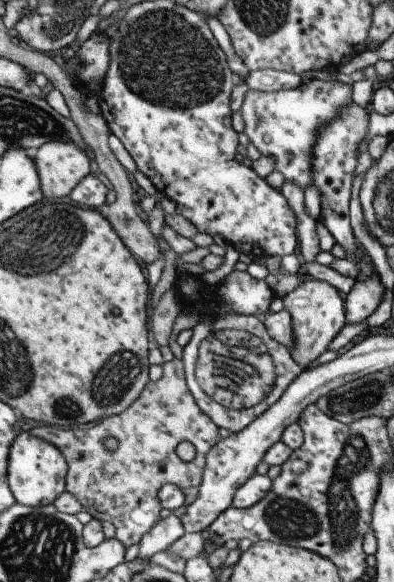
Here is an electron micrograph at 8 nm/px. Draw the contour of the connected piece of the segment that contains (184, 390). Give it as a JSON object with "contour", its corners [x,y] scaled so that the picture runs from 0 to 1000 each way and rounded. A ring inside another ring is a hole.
{"contour":[[[439,615],[434,620],[416,622],[409,627],[411,631],[411,644],[401,653],[386,655],[378,653],[371,656],[365,668],[355,674],[355,679],[322,699],[315,701],[315,706],[297,710],[294,713],[264,715],[254,727],[241,727],[236,734],[223,734],[223,737],[195,737],[188,735],[147,735],[142,732],[127,730],[107,730],[99,734],[89,734],[79,737],[76,742],[84,749],[107,753],[117,756],[122,761],[129,761],[152,775],[170,796],[170,814],[165,816],[165,842],[185,851],[195,863],[206,868],[208,878],[218,878],[228,888],[239,893],[249,893],[251,897],[279,897],[292,905],[292,924],[310,933],[317,940],[330,940],[330,936],[340,936],[340,933],[353,933],[353,926],[406,892],[401,887],[401,878],[411,873],[406,863],[401,861],[401,842],[411,832],[437,832],[457,840],[470,837],[497,837],[508,833],[510,816],[518,806],[520,797],[520,782],[525,775],[536,771],[536,768],[558,754],[551,741],[551,734],[533,723],[530,716],[523,716],[492,689],[487,677],[480,674],[480,668],[472,665],[464,627],[459,617]],[[264,753],[284,753],[292,754],[299,761],[287,773],[266,771],[261,763]],[[457,758],[477,758],[487,768],[495,770],[495,784],[482,794],[464,794],[447,784],[442,771],[447,771],[447,765],[457,761]]]}

